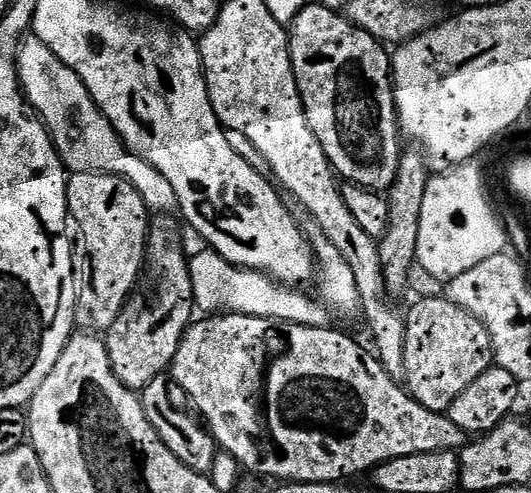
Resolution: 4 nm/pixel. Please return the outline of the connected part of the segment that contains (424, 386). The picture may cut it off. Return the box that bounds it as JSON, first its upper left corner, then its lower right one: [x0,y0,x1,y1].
[404,295,493,413]

